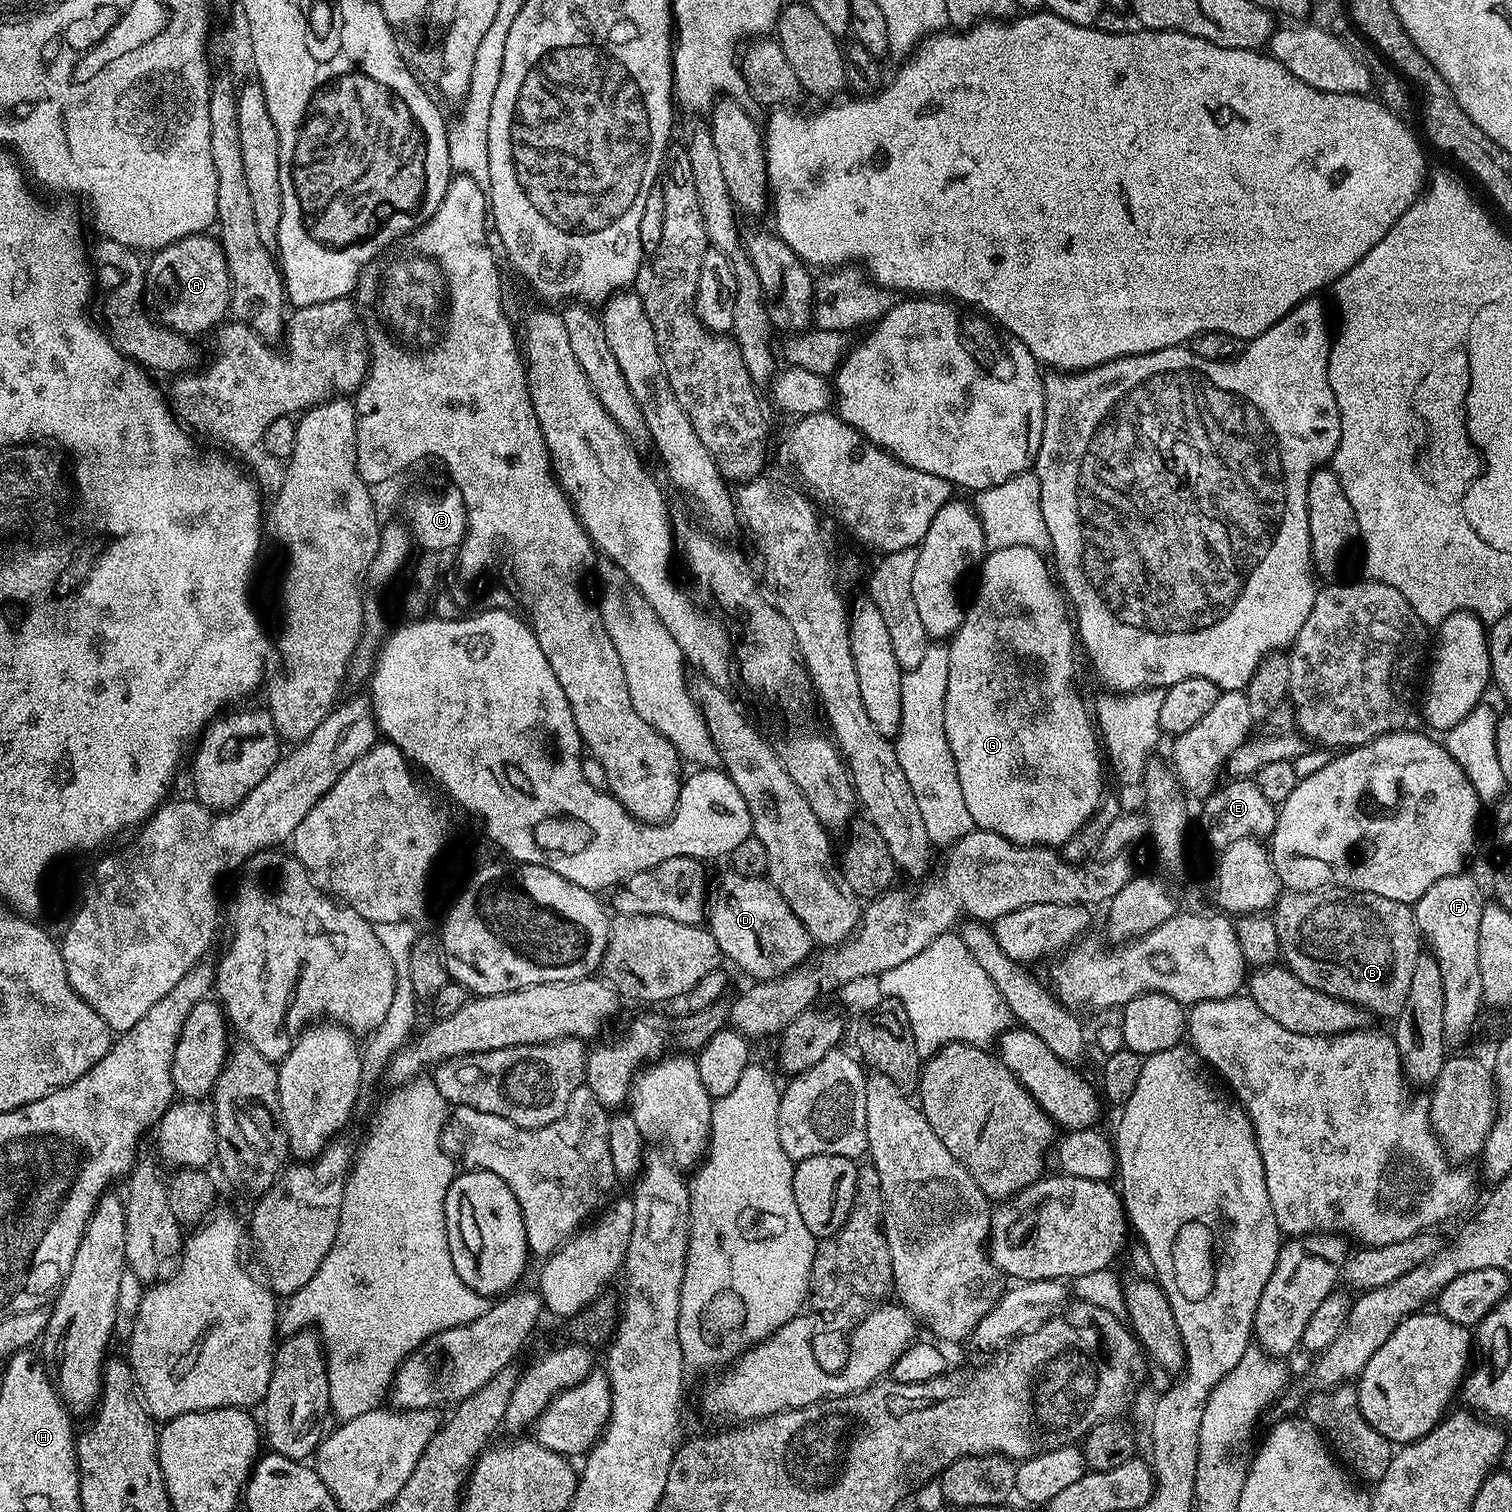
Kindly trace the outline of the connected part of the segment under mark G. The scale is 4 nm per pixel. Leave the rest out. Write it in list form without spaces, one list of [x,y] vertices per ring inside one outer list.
[[[1006,546],[1005,548],[991,549],[985,555],[982,563],[979,565],[980,572],[980,589],[976,592],[972,604],[967,605],[964,613],[964,624],[956,631],[956,635],[951,637],[950,643],[947,645],[950,654],[950,678],[946,682],[946,710],[944,711],[944,721],[946,722],[946,742],[950,742],[950,754],[954,754],[954,766],[958,770],[958,783],[962,785],[962,799],[966,801],[966,810],[970,810],[970,818],[976,828],[981,828],[987,832],[994,834],[1002,834],[1002,838],[1006,838],[1015,844],[1042,844],[1045,846],[1062,846],[1068,839],[1075,834],[1079,828],[1090,817],[1096,813],[1096,807],[1100,805],[1101,800],[1106,795],[1104,789],[1104,772],[1106,776],[1106,768],[1102,763],[1102,744],[1098,739],[1097,729],[1094,727],[1093,717],[1090,715],[1090,708],[1084,705],[1084,700],[1080,697],[1080,692],[1076,689],[1076,680],[1072,677],[1072,644],[1074,648],[1074,624],[1070,619],[1070,604],[1066,599],[1061,585],[1054,579],[1053,569],[1050,567],[1049,561],[1045,559],[1039,552],[1035,552],[1030,546]]]

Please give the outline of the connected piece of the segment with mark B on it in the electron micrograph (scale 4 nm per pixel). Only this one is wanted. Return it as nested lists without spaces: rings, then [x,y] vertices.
[[[1321,888],[1318,892],[1293,892],[1288,890],[1281,895],[1274,905],[1274,921],[1277,926],[1280,955],[1283,963],[1303,984],[1310,986],[1314,990],[1322,990],[1326,994],[1339,999],[1349,1000],[1357,1008],[1368,1014],[1373,1012],[1376,1016],[1395,1018],[1404,1011],[1406,998],[1410,998],[1410,982],[1414,982],[1414,966],[1418,962],[1420,955],[1422,955],[1422,937],[1419,928],[1416,927],[1415,911],[1409,905],[1402,902],[1394,902],[1394,898],[1382,898],[1382,894],[1352,892],[1348,888]]]

